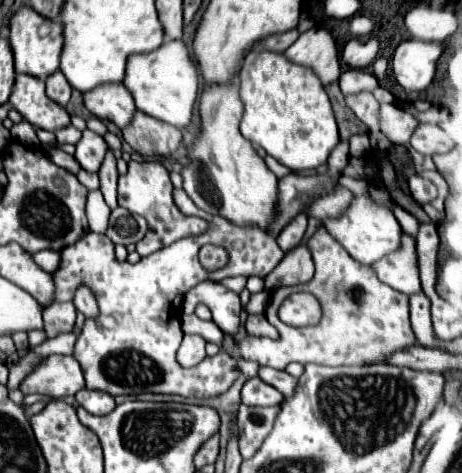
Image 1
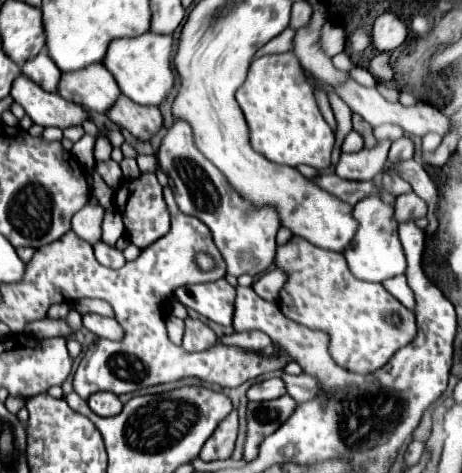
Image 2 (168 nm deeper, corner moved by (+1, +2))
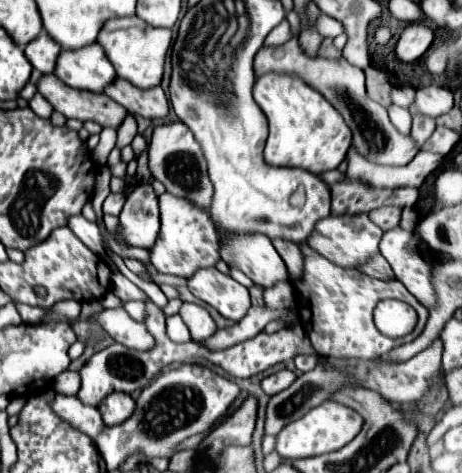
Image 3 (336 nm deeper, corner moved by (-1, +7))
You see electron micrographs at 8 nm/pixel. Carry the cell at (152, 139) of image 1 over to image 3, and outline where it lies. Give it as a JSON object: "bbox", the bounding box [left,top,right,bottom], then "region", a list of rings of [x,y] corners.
{"bbox":[105,77,169,119],"region":[[[117,77],[113,85],[105,87],[105,93],[121,103],[129,113],[135,113],[137,117],[147,117],[147,119],[159,119],[167,117],[169,111],[169,99],[161,85],[153,89],[137,89],[129,81]]]}

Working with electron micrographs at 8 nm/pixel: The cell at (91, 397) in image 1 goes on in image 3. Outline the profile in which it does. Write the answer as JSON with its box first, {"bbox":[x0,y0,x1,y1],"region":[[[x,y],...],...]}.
{"bbox":[99,393,135,425],"region":[[[111,393],[99,405],[99,413],[105,425],[121,425],[121,421],[127,421],[133,415],[133,409],[135,409],[135,399],[125,393]]]}

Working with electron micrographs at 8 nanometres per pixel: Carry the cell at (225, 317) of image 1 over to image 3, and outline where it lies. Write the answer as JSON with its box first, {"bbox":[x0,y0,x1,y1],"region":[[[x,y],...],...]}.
{"bbox":[189,267,251,321],"region":[[[217,267],[193,273],[193,277],[189,277],[189,291],[231,321],[245,317],[245,311],[251,307],[249,289],[241,287],[231,275],[221,273]]]}

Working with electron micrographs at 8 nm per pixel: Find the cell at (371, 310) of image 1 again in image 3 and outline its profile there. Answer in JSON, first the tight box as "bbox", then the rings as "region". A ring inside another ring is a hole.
{"bbox":[293,245,429,359],"region":[[[299,245],[303,255],[305,255],[305,269],[303,269],[303,279],[293,281],[299,297],[299,319],[303,329],[307,331],[313,349],[321,353],[321,357],[357,357],[357,359],[377,359],[379,355],[391,351],[393,347],[399,347],[403,343],[413,341],[421,331],[425,329],[429,311],[409,293],[405,291],[405,285],[401,281],[377,281],[357,269],[345,269],[339,265],[333,265],[325,257],[317,255],[313,249],[307,245]],[[383,299],[401,299],[409,303],[417,315],[417,327],[401,337],[401,339],[391,339],[385,337],[377,331],[373,323],[373,309],[379,301]]]}

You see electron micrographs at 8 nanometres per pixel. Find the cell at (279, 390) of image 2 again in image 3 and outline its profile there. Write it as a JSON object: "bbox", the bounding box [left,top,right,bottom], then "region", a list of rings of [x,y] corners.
{"bbox":[261,369,297,395],"region":[[[281,369],[281,371],[265,377],[265,379],[261,381],[261,387],[263,387],[263,391],[265,391],[267,395],[273,395],[273,393],[277,393],[277,391],[287,389],[295,379],[297,379],[297,375],[295,375],[293,371]]]}

